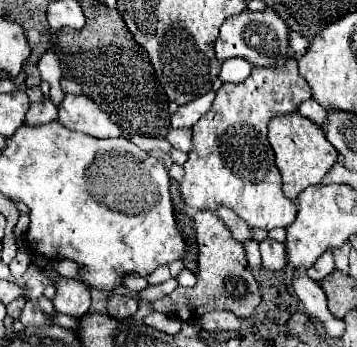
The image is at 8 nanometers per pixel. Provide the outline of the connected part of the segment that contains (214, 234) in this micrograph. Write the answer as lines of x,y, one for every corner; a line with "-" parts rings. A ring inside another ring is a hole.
198,211
194,215
196,221
196,239
198,239
198,285
194,289
176,289
168,297
154,303
156,311
166,315
174,315
182,321
194,321
208,311
226,309
236,313
238,317
250,317
260,303
260,289
256,279
252,277
250,265
246,261
246,253
242,243
238,243
230,229
220,223
216,211

